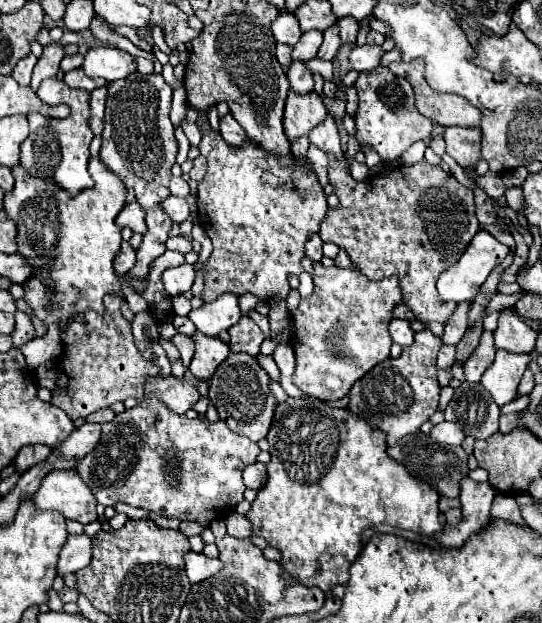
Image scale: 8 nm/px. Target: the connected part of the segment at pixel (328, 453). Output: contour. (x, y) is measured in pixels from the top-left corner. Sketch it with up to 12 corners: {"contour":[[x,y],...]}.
{"contour":[[276,404],[248,520],[282,568],[348,584],[362,532],[434,536],[438,500],[386,434]]}

